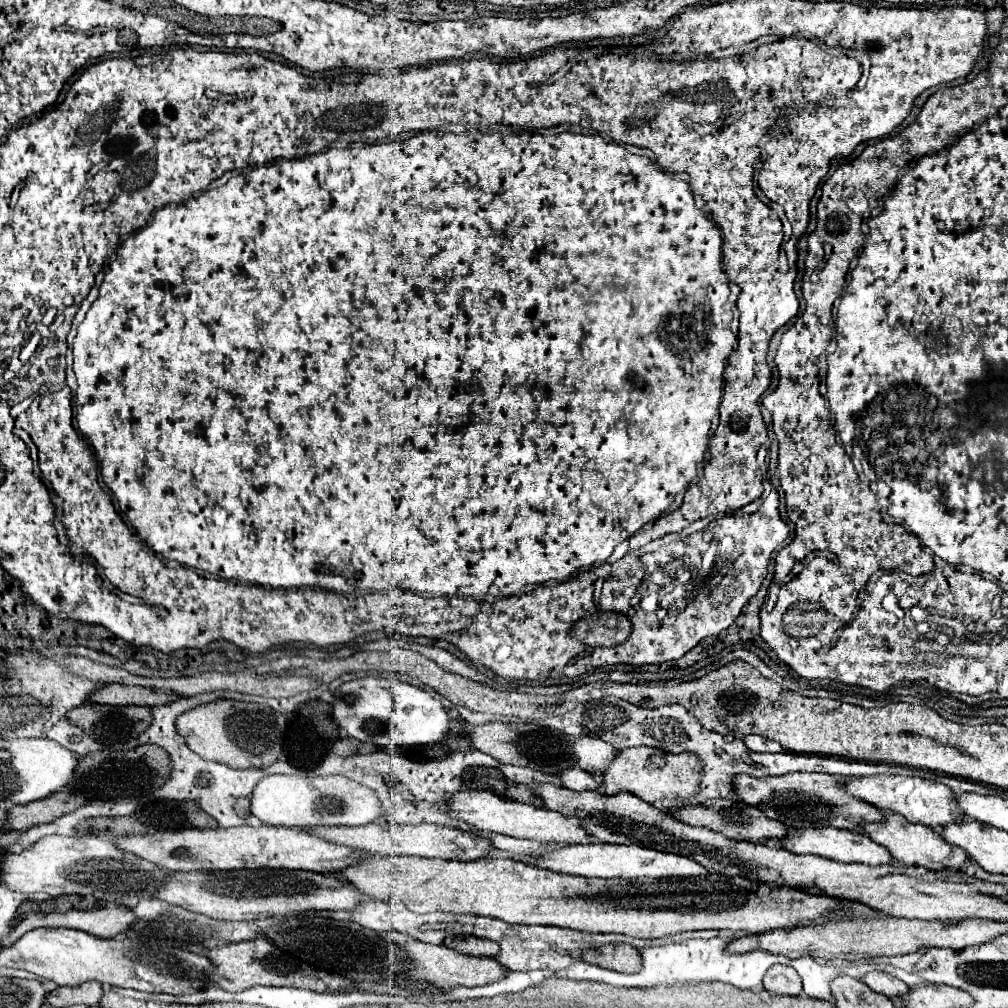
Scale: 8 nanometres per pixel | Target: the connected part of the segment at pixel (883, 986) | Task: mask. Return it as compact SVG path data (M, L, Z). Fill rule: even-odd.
M868 972L864 976L864 982L872 990L876 990L888 998L896 998L896 996L900 996L900 992L908 992L908 986L888 972Z

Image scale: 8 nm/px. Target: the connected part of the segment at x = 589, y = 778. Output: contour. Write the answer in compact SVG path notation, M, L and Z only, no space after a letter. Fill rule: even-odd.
M568 768L564 772L560 772L560 782L564 788L570 788L570 790L596 790L598 788L598 782L594 780L592 774L588 774L586 770L582 768Z

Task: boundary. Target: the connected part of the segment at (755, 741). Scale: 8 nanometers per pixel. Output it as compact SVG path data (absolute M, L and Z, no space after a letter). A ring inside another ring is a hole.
M746 736L744 738L744 744L752 750L752 752L782 752L784 748L778 744L778 742L772 742L772 740L766 740L762 736Z

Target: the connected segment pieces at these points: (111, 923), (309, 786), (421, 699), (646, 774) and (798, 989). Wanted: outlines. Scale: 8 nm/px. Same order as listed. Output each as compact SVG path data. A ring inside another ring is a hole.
M104 906L94 910L70 910L70 912L38 912L26 916L10 934L2 940L2 946L14 944L20 936L34 928L74 928L100 938L112 938L128 930L136 922L136 916L126 906Z
M272 774L264 776L252 790L250 812L268 826L358 826L376 822L382 816L382 804L370 788L364 788L346 776L300 778Z
M364 676L336 688L332 718L348 736L376 746L438 744L448 732L448 714L436 698L412 684L380 676Z
M634 746L624 748L616 752L614 760L604 770L604 782L602 788L606 794L616 792L632 792L640 800L654 804L664 798L690 798L698 792L700 784L700 762L692 754L668 754L660 748L648 748L648 746Z
M776 964L770 966L768 972L764 974L764 988L774 994L788 994L788 996L800 996L802 994L802 980L798 972L790 966Z

